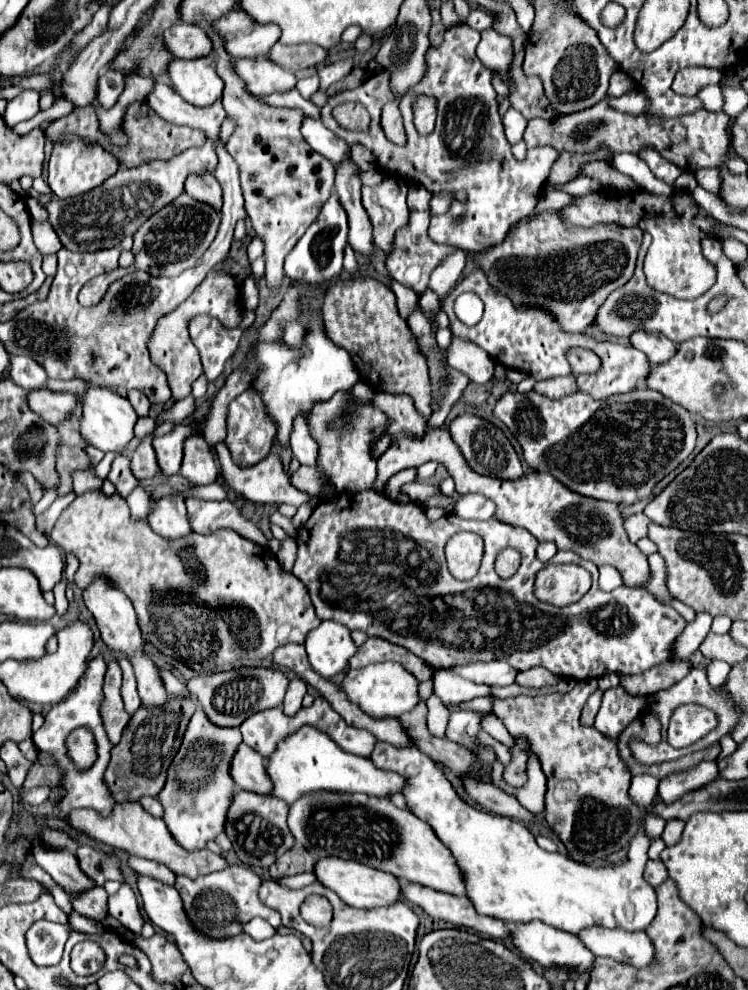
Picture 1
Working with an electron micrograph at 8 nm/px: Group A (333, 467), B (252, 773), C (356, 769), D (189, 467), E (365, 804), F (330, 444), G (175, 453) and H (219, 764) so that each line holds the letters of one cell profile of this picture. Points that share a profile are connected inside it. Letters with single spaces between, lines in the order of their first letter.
A F
B
C
D
E
G
H

